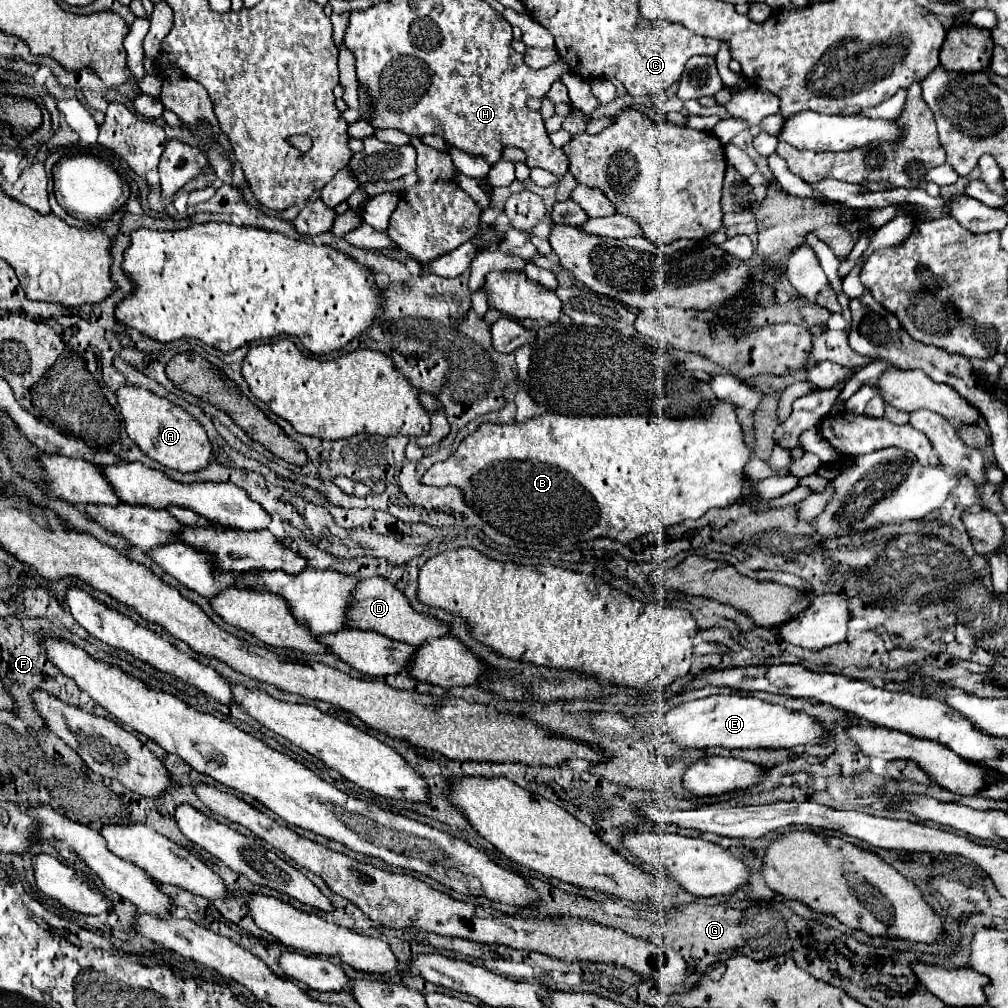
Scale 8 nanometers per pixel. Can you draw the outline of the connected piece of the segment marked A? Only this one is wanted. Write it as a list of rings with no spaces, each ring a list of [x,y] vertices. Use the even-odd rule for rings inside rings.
[[[122,385],[116,391],[116,403],[120,407],[120,415],[126,425],[128,437],[154,461],[166,465],[170,469],[188,473],[200,471],[208,465],[212,457],[212,445],[204,433],[204,427],[182,407],[170,403],[164,397],[154,395],[148,389]]]

